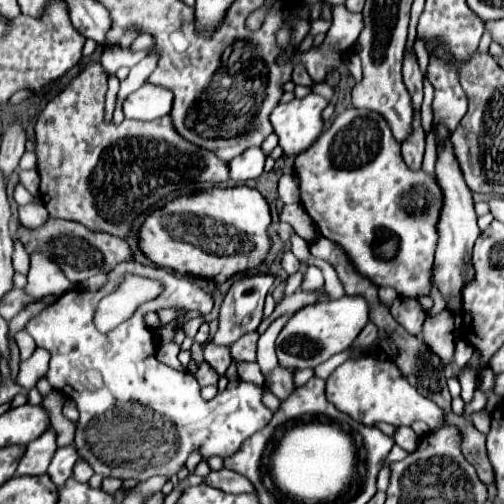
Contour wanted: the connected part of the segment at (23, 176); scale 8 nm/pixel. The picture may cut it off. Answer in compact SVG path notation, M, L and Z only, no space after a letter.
M37 169L24 170L19 173L20 183L33 195L39 194L40 177Z

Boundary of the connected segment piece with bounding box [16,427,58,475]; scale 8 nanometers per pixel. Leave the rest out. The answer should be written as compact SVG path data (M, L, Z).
M50 427L38 439L28 443L26 453L20 459L20 465L16 469L16 475L44 475L48 471L48 465L56 453L56 449L58 449L56 431Z

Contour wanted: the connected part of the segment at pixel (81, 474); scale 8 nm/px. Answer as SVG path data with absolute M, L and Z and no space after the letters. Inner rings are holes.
M80 459L78 463L76 463L76 469L74 469L74 479L76 481L80 481L80 483L86 483L90 477L94 475L94 471L92 471L92 467L84 461L84 459Z

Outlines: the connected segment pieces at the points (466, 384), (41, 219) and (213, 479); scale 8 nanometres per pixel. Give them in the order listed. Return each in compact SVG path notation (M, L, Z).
M464 369L458 377L460 385L462 385L462 399L464 403L468 403L476 391L476 385L478 385L478 373L474 369Z
M24 205L20 211L20 223L28 229L36 229L48 221L48 211L42 205Z
M222 469L222 471L212 471L208 477L206 477L206 485L210 487L216 487L216 489L222 489L226 493L232 493L232 495L240 495L240 493L256 493L254 485L240 477L240 473L234 473L230 469Z

